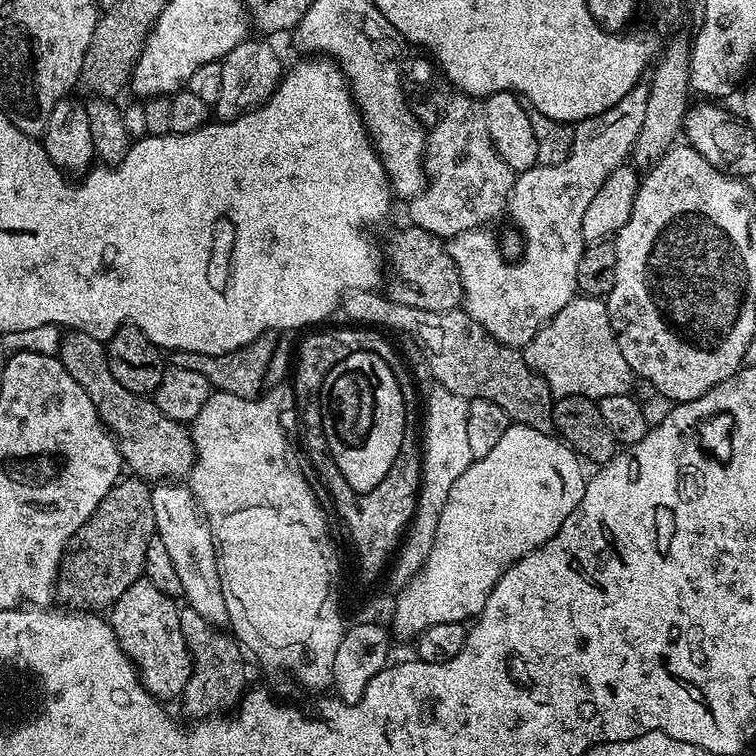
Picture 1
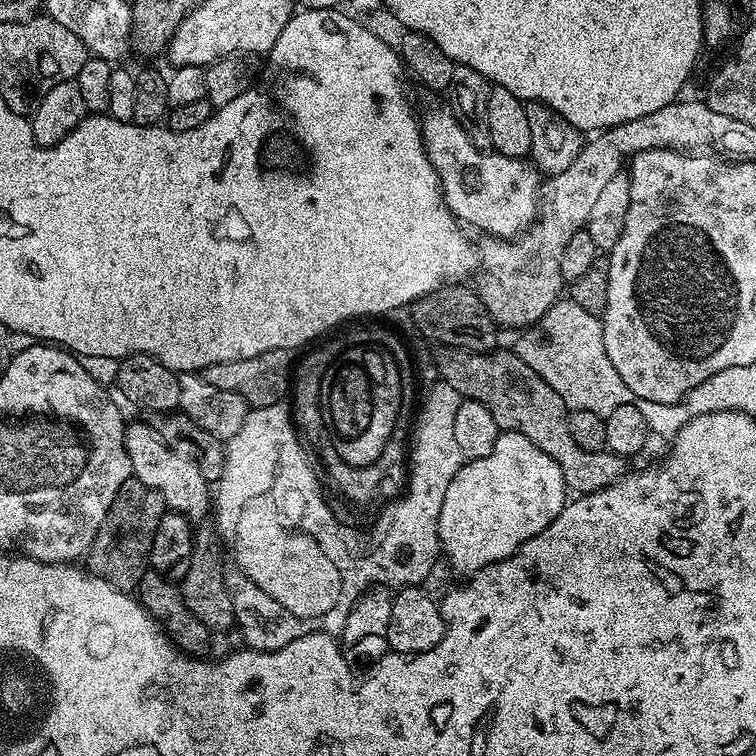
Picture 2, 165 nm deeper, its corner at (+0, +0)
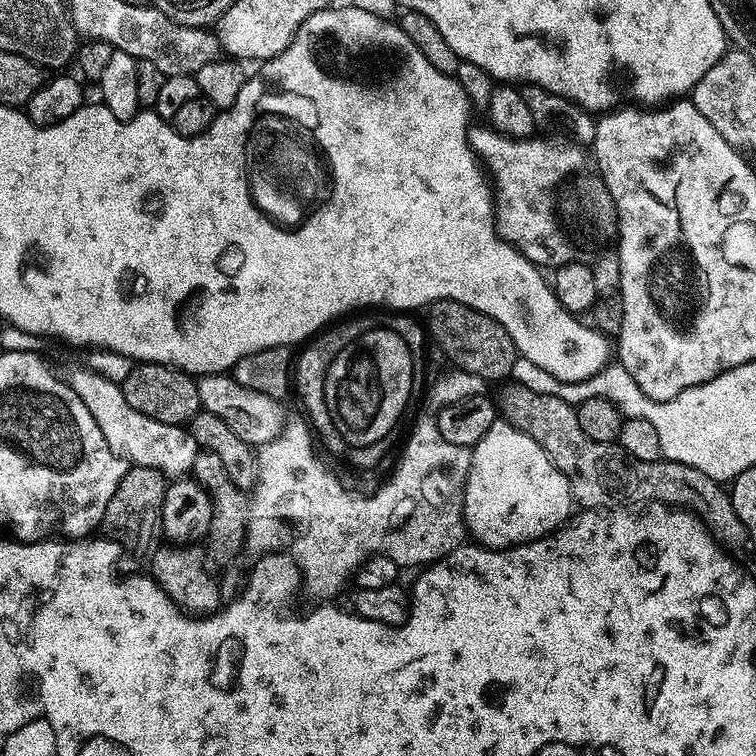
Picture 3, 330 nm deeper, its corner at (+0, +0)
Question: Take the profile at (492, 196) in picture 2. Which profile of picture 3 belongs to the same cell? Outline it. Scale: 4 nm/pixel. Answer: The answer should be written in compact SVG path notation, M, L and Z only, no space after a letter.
M491 126L483 127L473 127L468 133L468 141L490 173L494 185L496 232L507 244L513 244L532 264L555 270L563 264L583 261L584 248L604 248L611 240L613 243L617 239L614 198L610 198L606 182L602 182L589 153L581 145L564 138L543 140L540 134L533 134L526 140L515 140L494 131Z

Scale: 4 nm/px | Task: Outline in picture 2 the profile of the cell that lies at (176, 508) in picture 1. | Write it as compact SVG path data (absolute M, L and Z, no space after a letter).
M129 423L124 429L124 446L130 458L133 477L158 492L171 511L180 512L193 522L200 522L207 512L209 515L210 481L191 456L170 447L163 435L148 424Z

